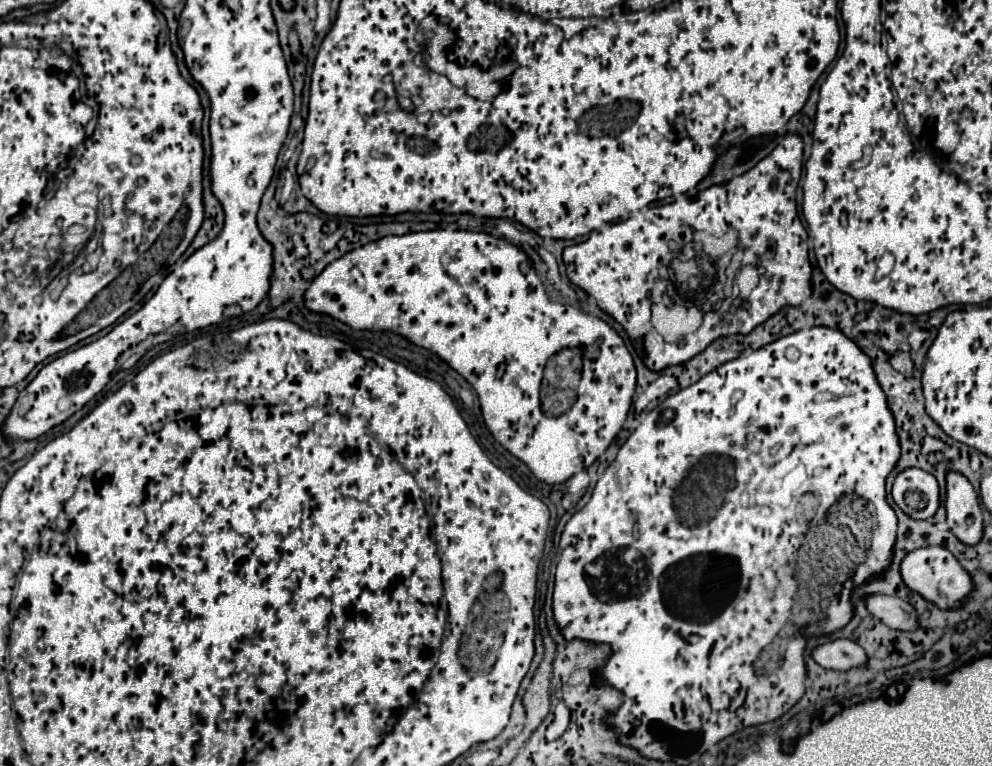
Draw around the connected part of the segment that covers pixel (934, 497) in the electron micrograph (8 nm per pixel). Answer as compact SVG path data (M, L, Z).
M908 468L898 474L892 488L894 502L914 520L928 520L940 506L940 486L930 472Z

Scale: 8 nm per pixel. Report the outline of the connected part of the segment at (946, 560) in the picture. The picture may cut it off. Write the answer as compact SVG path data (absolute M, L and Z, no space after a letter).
M928 546L928 548L918 548L910 552L900 564L900 574L910 590L918 592L924 600L936 604L942 610L962 608L962 602L974 590L970 574L960 566L954 554L942 546Z

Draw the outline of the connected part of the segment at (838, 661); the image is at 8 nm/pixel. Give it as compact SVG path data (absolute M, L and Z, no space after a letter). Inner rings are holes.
M834 640L824 646L818 646L812 652L812 658L830 670L850 670L860 668L868 662L866 652L852 640Z

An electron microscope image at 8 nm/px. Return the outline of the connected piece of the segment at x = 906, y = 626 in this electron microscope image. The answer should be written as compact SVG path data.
M870 596L866 602L872 616L882 620L888 628L912 632L918 628L918 614L914 606L896 596Z

